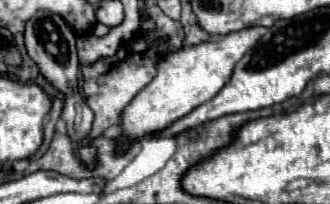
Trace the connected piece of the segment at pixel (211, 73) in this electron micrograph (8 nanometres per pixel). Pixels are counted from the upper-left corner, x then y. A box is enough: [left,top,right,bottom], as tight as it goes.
[122,28,266,140]

